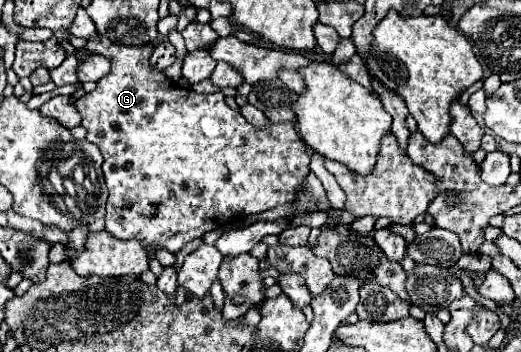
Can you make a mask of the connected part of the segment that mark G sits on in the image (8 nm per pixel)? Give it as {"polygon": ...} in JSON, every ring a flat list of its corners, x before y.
{"polygon":[[92,37,86,45,86,51,104,51,106,57,112,59,112,69,110,73,98,81,98,87,94,89,94,93,86,93,84,97,80,97,76,101,76,109,82,115,82,127,86,127,86,139,94,145,98,145,104,163,102,163,102,171,104,171,104,179,108,185,108,203,106,203,106,231,116,237,116,239,136,239,140,243,144,243,148,249,156,249,156,247,164,247,170,253,178,253,186,243,202,237,204,233,212,231,212,229,226,229,228,225,234,225,238,221,242,221,248,215,254,213,262,213,268,211,276,205,282,203,290,203,296,199,296,195,300,193,300,185,304,185,304,179,308,177,310,169,310,157,304,153,306,143,300,139,300,135,296,133,292,123,282,123,282,125,270,125,268,129,256,129,252,125,248,125,248,121,244,121,244,117,240,117,238,111,230,109,226,105,226,95,224,93,210,93,210,95,200,95,196,91,184,89,178,83,170,81,164,73,156,71,150,67,148,59,152,55,152,45,144,45,144,47,124,47,124,45,116,45,112,43,108,37]]}

